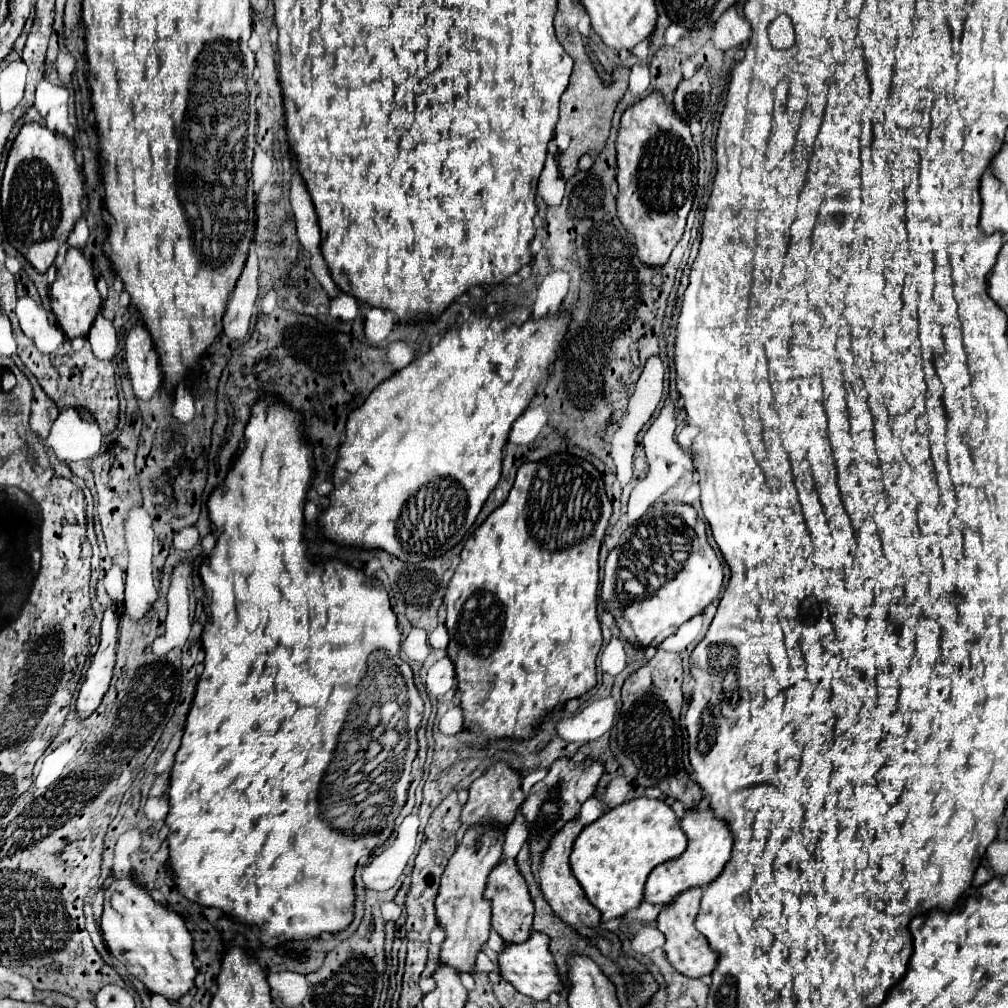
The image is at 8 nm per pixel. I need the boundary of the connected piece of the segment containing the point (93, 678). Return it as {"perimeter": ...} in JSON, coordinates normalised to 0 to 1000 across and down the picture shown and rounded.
{"perimeter":[[[111,601],[103,609],[99,641],[91,653],[91,659],[85,667],[85,675],[75,694],[75,710],[79,714],[87,712],[99,700],[103,688],[107,687],[115,659],[115,637],[117,637],[117,609]]]}

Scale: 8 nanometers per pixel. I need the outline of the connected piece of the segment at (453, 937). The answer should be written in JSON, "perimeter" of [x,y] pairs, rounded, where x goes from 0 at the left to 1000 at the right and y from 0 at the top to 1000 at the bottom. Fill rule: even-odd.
{"perimeter":[[[494,819],[466,821],[460,827],[438,869],[437,885],[433,891],[433,913],[440,923],[437,956],[448,958],[454,966],[468,966],[472,962],[472,946],[486,929],[486,897],[480,893],[480,881],[484,867],[496,853],[500,827],[502,823]]]}

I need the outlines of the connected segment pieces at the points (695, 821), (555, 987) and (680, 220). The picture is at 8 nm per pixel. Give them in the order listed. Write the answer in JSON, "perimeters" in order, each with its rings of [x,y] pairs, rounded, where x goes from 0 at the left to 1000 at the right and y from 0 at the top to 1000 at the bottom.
{"perimeters":[[[[685,804],[677,812],[677,823],[683,831],[683,841],[673,853],[665,853],[655,857],[647,863],[643,869],[641,881],[639,881],[639,893],[649,899],[665,899],[671,889],[681,885],[683,881],[696,881],[702,879],[706,873],[710,873],[716,867],[716,861],[724,853],[726,843],[726,827],[722,823],[722,817],[716,813],[708,813],[706,804]]],[[[530,925],[522,935],[518,937],[502,937],[502,942],[496,946],[496,964],[502,968],[502,972],[516,984],[530,992],[544,992],[546,986],[558,982],[558,972],[554,968],[554,960],[550,956],[548,944],[546,944],[546,931],[538,925]]],[[[653,91],[617,113],[613,149],[613,216],[629,234],[631,250],[641,264],[659,264],[675,240],[692,183],[692,147],[683,123],[661,105]]]]}

